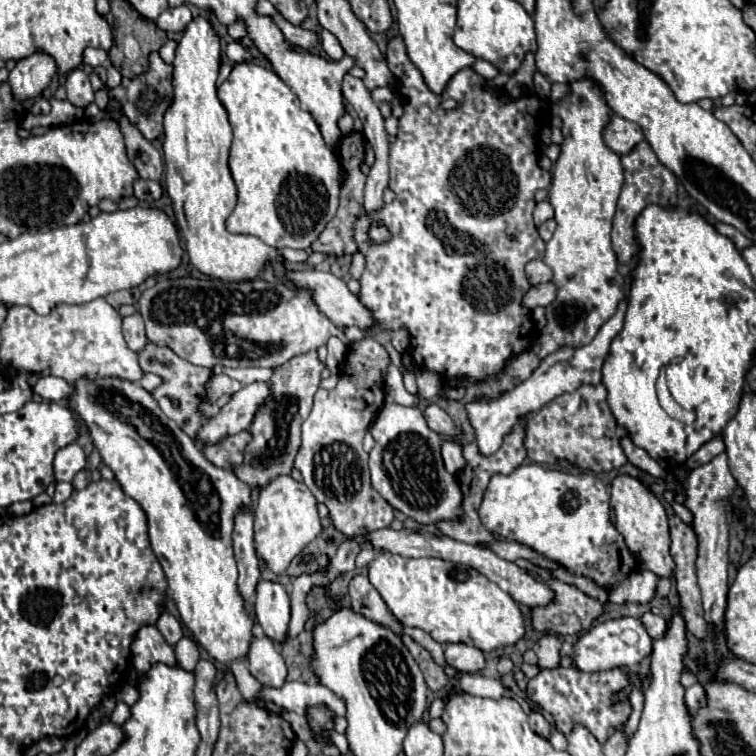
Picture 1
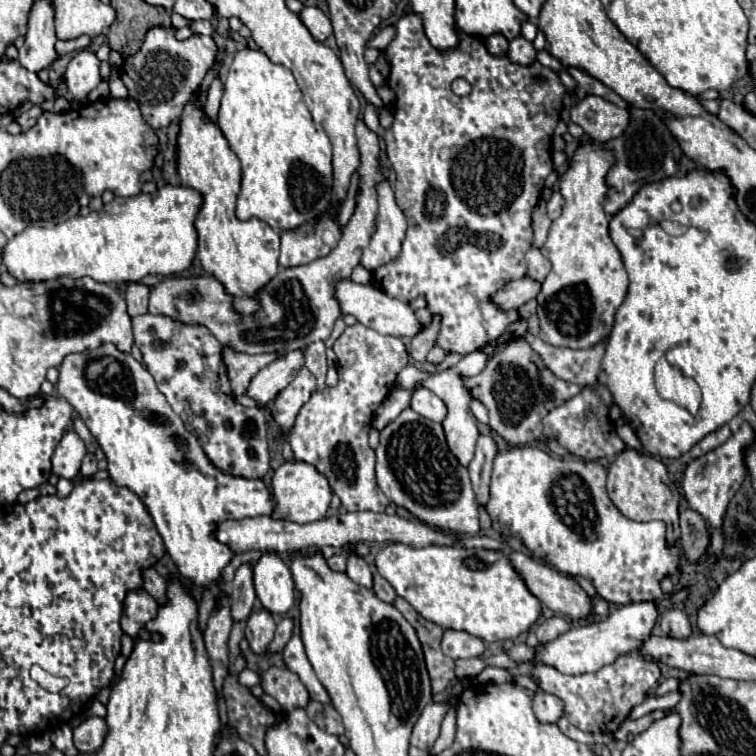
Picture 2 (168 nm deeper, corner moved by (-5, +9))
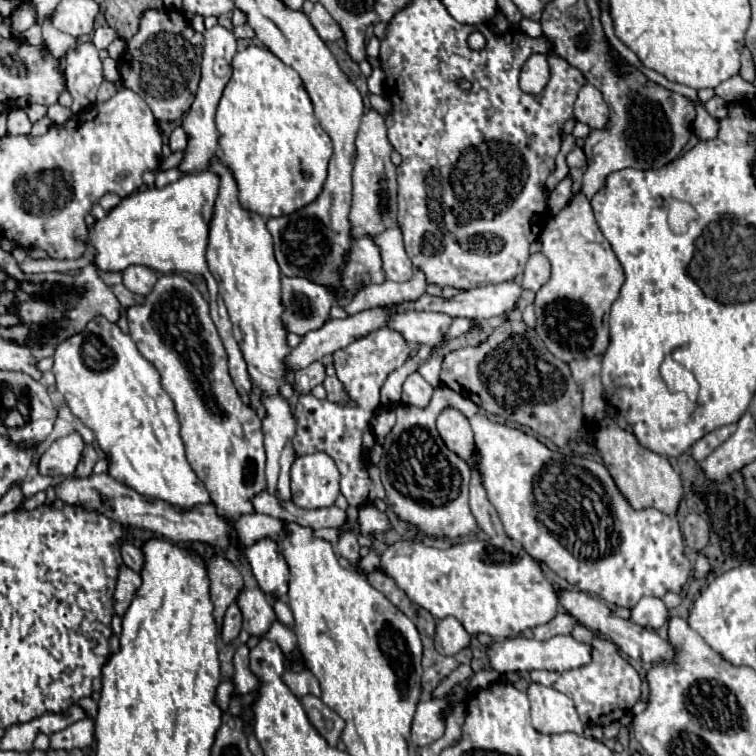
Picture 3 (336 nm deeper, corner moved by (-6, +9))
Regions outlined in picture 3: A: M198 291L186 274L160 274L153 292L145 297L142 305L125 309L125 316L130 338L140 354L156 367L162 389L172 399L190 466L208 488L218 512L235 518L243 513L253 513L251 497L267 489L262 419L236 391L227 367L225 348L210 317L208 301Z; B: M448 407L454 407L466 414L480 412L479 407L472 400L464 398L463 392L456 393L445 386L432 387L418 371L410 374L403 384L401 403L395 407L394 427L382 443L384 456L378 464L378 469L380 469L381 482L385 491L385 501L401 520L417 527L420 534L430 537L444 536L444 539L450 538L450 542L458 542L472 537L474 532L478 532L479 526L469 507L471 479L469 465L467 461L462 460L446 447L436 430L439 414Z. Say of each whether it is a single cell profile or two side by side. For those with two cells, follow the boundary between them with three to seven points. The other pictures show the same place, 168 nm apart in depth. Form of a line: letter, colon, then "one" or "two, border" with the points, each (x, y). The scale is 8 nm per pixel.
A: one
B: two, border (435, 388), (428, 405), (425, 407), (415, 407), (403, 402), (401, 403)

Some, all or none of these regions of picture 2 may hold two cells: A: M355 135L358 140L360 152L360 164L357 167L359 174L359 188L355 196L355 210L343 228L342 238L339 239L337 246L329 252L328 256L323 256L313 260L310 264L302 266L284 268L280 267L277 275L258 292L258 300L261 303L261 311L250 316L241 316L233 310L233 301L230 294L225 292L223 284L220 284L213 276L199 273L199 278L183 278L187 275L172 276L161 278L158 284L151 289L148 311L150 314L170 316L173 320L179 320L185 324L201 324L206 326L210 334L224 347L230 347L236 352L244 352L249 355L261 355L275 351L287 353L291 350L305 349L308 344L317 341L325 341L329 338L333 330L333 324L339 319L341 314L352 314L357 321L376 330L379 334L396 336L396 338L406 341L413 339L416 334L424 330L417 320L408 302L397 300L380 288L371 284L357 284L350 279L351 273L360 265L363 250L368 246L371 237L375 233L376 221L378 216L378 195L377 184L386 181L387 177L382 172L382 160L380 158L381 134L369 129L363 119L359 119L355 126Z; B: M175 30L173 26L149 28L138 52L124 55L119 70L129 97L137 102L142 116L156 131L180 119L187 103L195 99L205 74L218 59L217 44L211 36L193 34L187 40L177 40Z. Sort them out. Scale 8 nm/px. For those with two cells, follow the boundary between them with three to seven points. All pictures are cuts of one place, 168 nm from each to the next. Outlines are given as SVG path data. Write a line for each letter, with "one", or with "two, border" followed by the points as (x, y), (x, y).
A: two, border (349, 279), (343, 279), (336, 286), (333, 293), (342, 313)
B: one

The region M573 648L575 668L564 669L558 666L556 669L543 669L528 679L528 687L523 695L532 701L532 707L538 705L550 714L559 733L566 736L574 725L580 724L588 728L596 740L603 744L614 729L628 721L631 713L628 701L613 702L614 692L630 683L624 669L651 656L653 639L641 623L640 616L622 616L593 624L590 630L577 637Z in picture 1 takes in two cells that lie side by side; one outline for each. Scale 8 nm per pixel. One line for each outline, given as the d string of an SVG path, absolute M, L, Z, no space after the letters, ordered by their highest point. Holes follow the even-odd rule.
M622 616L593 624L590 630L577 637L574 644L573 661L576 669L592 673L615 668L627 668L650 657L653 650L653 639L648 635L640 616Z
M576 668L543 669L535 677L528 679L524 697L532 701L530 705L542 707L549 713L559 733L567 735L574 725L580 724L588 728L600 744L605 743L614 729L621 727L628 721L631 706L628 701L613 702L613 694L628 686L630 679L623 668L608 669L586 673Z

